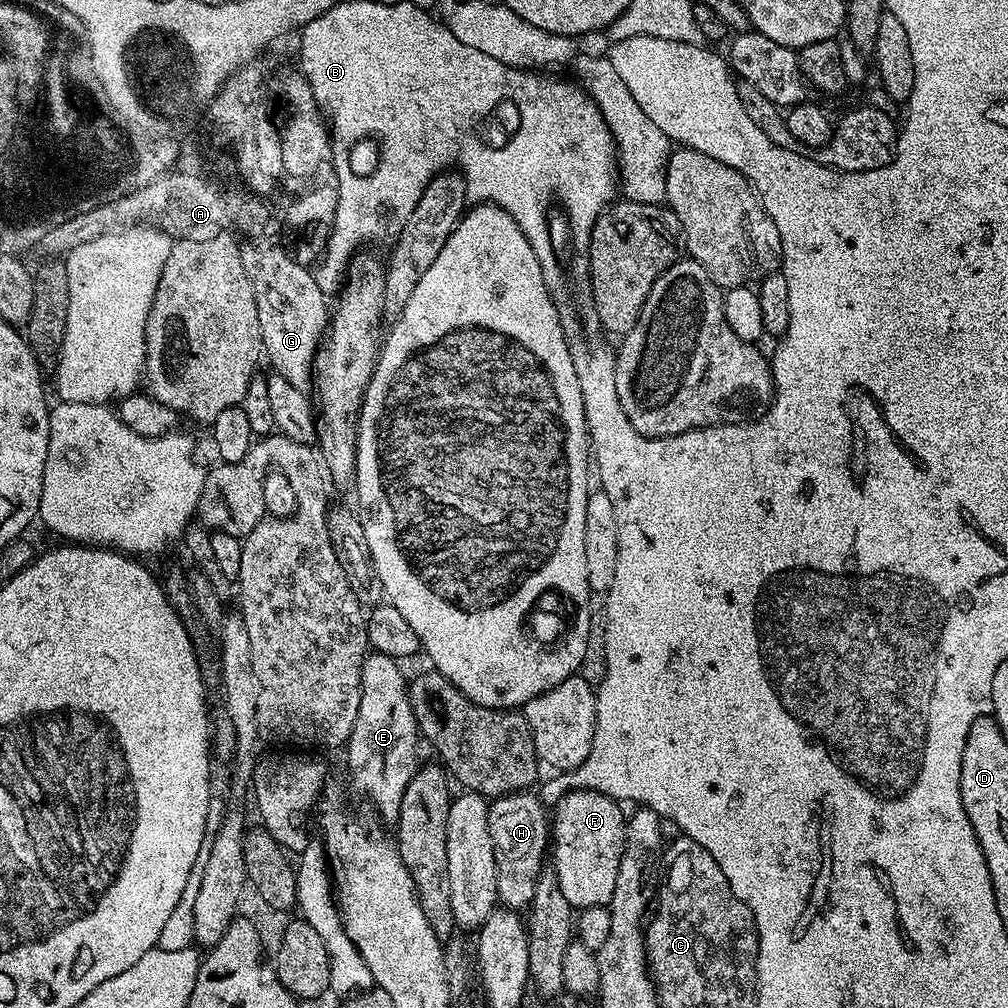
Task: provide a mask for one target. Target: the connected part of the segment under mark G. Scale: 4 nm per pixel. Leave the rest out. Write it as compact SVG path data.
M243 245L242 266L245 267L246 278L254 289L254 300L258 307L259 333L262 334L262 352L269 360L271 371L289 382L296 390L309 393L314 384L316 352L327 332L330 319L330 304L314 278L312 271L299 259L292 258L280 248L262 248L260 246Z

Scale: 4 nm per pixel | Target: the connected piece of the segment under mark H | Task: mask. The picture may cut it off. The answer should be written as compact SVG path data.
M525 790L495 797L488 808L487 826L494 845L495 876L498 878L496 895L503 907L513 910L525 909L533 900L534 888L537 886L540 873L544 870L550 844L550 820L547 811L544 812L541 802L532 794L534 793Z

